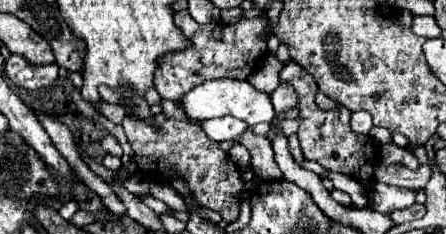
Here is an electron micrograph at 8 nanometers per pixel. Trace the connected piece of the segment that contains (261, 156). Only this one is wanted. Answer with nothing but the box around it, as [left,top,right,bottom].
[220,127,283,181]

